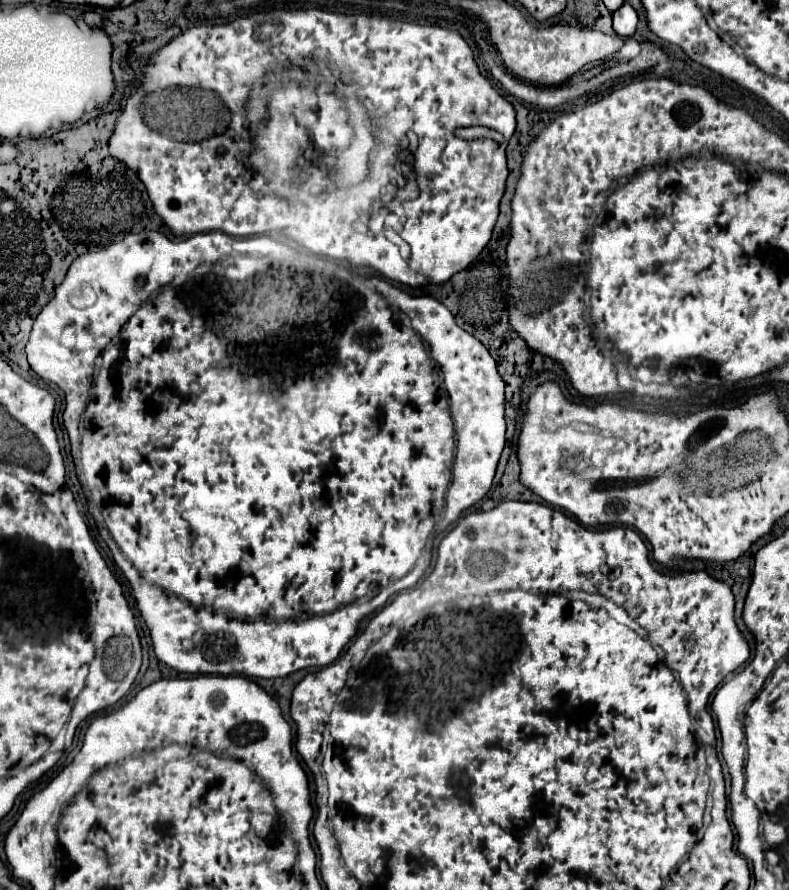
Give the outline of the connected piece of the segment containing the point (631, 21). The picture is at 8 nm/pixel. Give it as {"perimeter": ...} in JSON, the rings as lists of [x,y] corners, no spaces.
{"perimeter":[[[624,2],[616,12],[614,12],[614,30],[620,36],[632,36],[636,32],[636,24],[638,24],[638,14],[636,10]]]}

